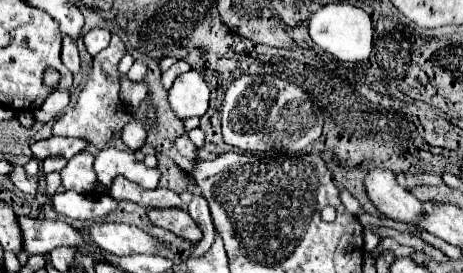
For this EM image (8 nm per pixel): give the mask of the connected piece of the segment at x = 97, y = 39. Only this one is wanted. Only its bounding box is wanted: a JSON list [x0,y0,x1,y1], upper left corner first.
[82,28,110,56]

